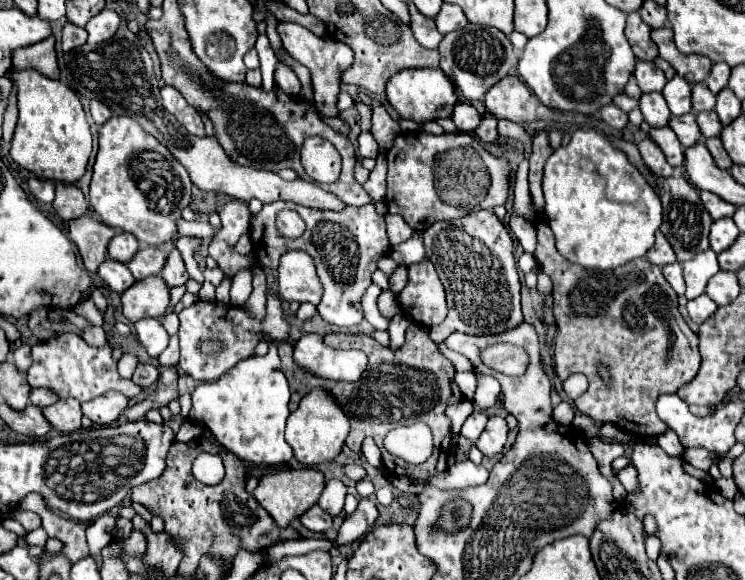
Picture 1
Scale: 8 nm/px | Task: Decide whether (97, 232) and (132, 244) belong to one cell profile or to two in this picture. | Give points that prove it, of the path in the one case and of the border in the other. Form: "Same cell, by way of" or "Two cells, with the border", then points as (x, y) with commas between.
Two cells, with the border (108, 257), (109, 242), (116, 236), (117, 232)

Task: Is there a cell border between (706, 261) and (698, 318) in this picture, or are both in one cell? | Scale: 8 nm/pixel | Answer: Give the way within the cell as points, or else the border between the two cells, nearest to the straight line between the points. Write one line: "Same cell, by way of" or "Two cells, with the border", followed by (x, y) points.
Two cells, with the border (689, 301), (694, 300), (695, 298), (698, 298), (699, 296), (702, 296), (705, 293)

